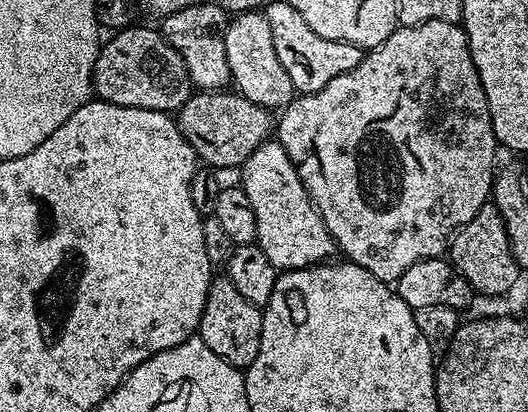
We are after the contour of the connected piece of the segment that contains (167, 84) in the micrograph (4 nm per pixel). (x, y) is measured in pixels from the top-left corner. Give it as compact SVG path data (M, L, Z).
M135 26L122 27L102 42L93 70L96 98L111 105L176 113L191 94L187 65L160 30Z

